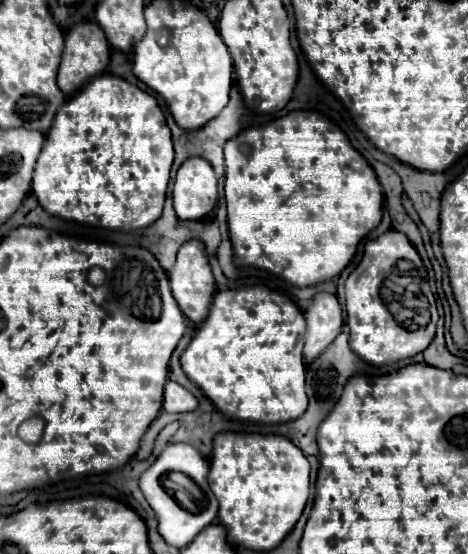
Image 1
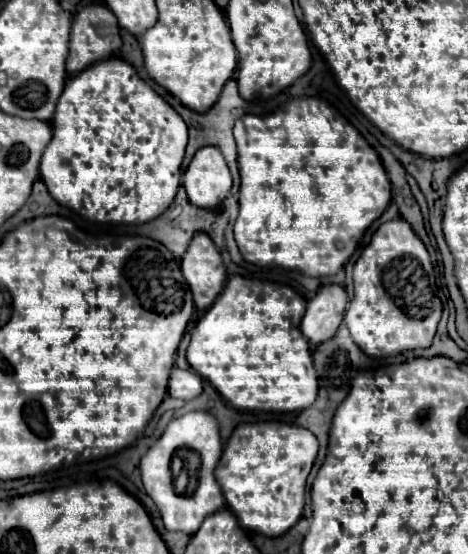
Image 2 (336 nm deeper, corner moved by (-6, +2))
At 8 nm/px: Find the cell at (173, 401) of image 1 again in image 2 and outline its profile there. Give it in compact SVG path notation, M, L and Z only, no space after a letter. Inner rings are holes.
M173 368L171 370L171 378L169 378L169 394L173 398L181 398L181 400L193 400L203 392L203 380L197 372L193 370L181 370L181 368Z

